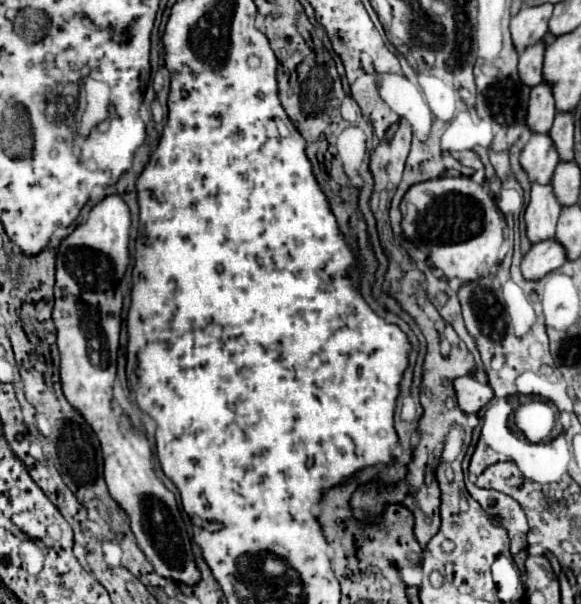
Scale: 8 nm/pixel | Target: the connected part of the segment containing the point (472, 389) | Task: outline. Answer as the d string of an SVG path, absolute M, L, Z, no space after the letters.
M462 376L454 380L458 406L466 414L480 414L480 410L494 398L494 392L488 384L480 384L474 376Z

